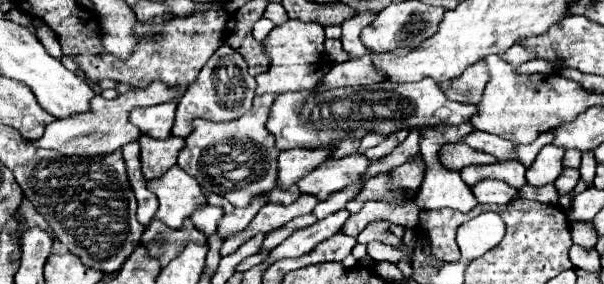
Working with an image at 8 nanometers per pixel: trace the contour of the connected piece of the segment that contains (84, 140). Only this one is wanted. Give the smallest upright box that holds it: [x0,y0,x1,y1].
[33,82,177,156]

